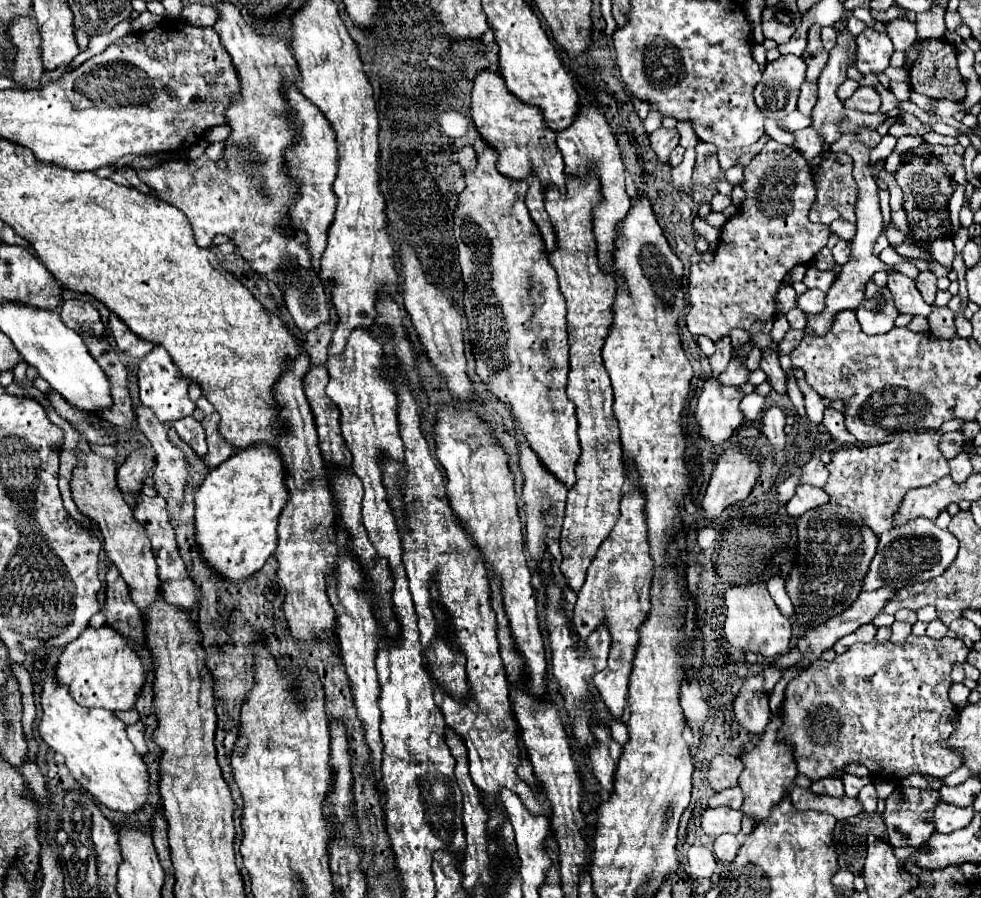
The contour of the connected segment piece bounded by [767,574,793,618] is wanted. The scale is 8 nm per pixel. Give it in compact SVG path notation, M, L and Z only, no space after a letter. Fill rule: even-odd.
M773 574L773 576L769 578L767 586L769 586L769 594L771 594L773 602L779 606L779 610L781 610L787 618L791 618L791 616L793 616L793 604L791 604L791 600L789 600L789 596L785 594L785 580L783 580L779 574Z

